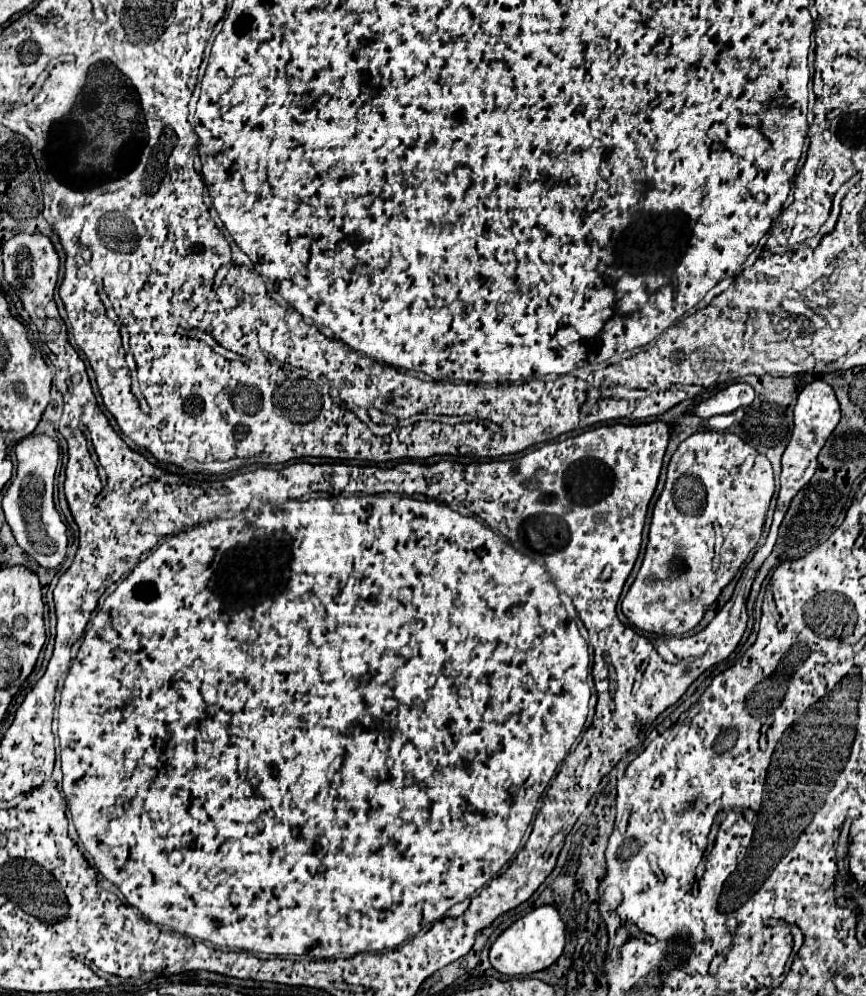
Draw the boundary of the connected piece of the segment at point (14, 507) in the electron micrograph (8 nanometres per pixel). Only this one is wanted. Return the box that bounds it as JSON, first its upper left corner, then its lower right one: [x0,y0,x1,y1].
[2,435,66,569]

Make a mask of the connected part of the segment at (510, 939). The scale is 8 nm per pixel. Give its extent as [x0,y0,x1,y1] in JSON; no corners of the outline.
[490,905,566,975]

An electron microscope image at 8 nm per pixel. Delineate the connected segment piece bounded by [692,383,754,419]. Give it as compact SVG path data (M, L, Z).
M734 383L734 385L718 391L710 399L702 401L700 405L696 405L692 409L692 413L702 417L702 419L708 419L714 415L732 413L734 409L750 405L752 401L754 401L754 389L748 383Z

